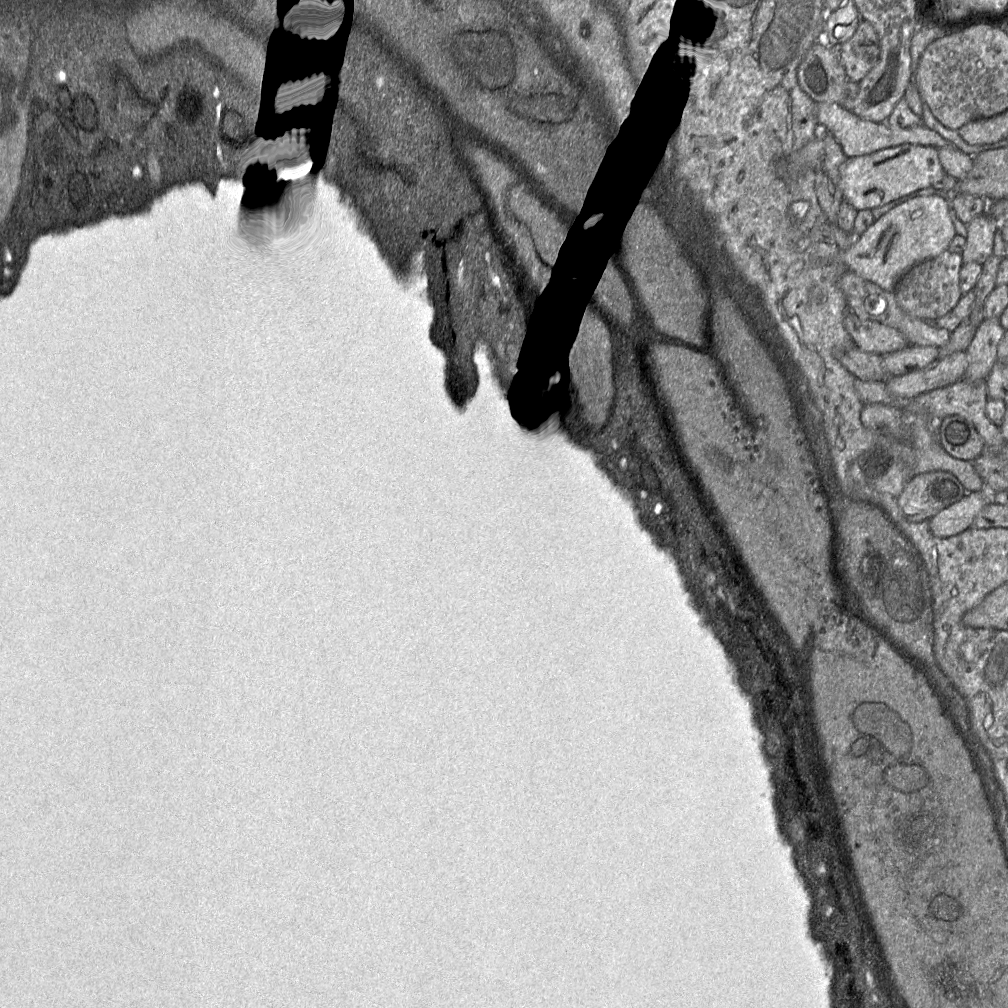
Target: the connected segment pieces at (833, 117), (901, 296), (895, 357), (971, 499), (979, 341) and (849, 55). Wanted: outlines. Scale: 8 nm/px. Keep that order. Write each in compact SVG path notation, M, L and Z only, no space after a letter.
M817 103L817 120L819 130L825 130L831 134L840 144L847 158L860 157L876 151L895 147L902 144L919 144L922 146L933 146L936 149L953 144L942 138L938 133L921 124L910 128L892 128L884 123L875 123L863 120L852 112L846 110L838 103Z
M948 250L913 266L901 277L893 291L898 305L906 314L927 321L935 322L945 316L953 310L962 296L959 286L962 266L962 255Z
M909 345L882 356L882 363L888 377L896 377L919 371L939 358L940 352L937 347Z
M984 491L967 492L959 501L942 509L931 519L929 528L933 535L946 538L972 527L977 514L992 501L992 493Z
M984 319L968 346L968 367L964 378L971 382L986 381L997 361L997 348L1005 329L1000 319Z
M862 20L850 39L838 47L848 81L859 83L876 65L880 44L873 26Z

